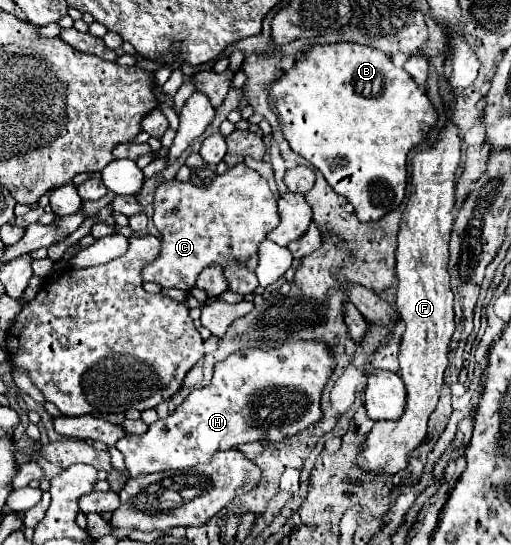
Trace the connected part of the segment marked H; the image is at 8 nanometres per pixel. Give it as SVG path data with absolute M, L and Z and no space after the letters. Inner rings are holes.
M281 341L265 343L259 347L243 349L241 353L229 355L225 361L215 365L213 379L207 387L193 391L167 419L159 419L149 425L145 435L127 435L117 441L117 449L125 455L125 465L131 477L141 473L189 469L199 463L209 463L213 453L227 451L243 443L255 441L283 441L303 429L313 427L321 421L321 393L333 371L333 353L321 345L321 341Z

